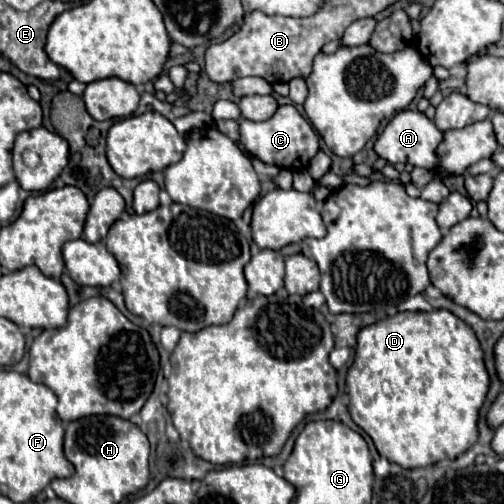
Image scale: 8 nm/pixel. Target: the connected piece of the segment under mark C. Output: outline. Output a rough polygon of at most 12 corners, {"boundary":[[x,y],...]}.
{"boundary":[[294,106],[240,120],[242,144],[262,162],[302,170],[318,134]]}

